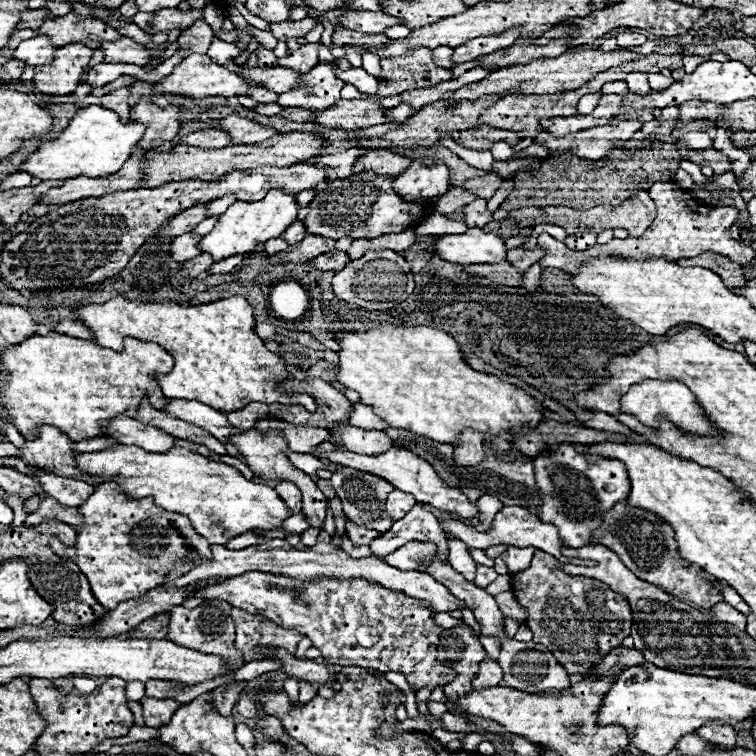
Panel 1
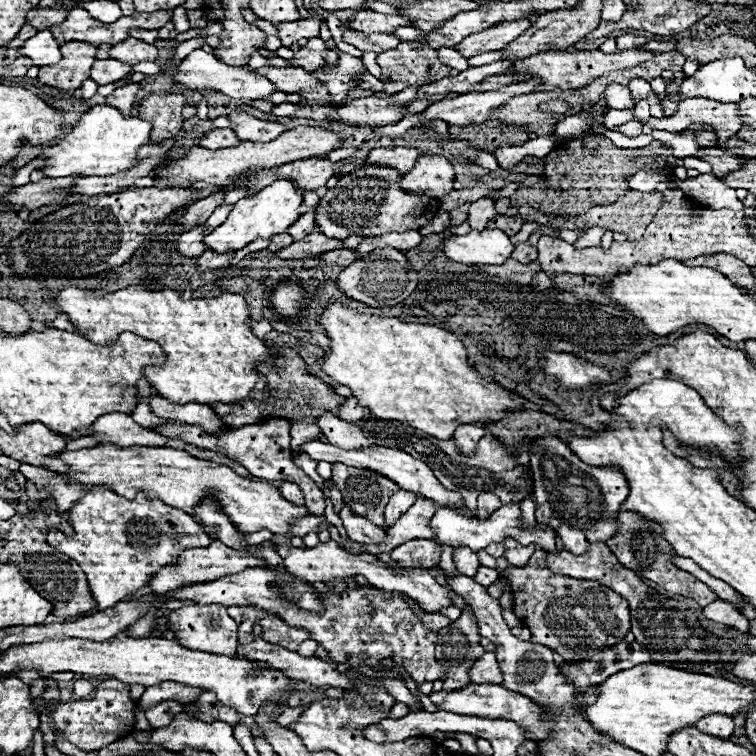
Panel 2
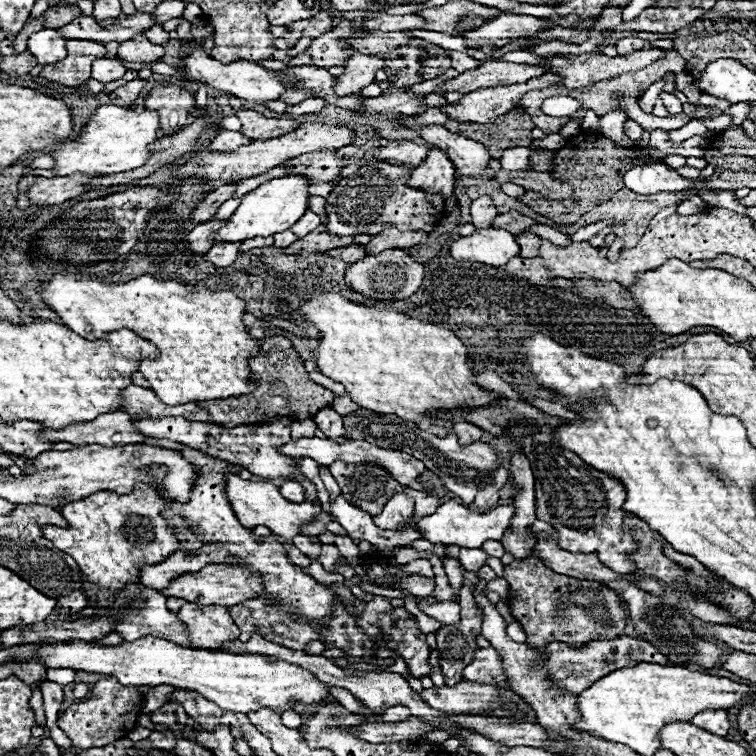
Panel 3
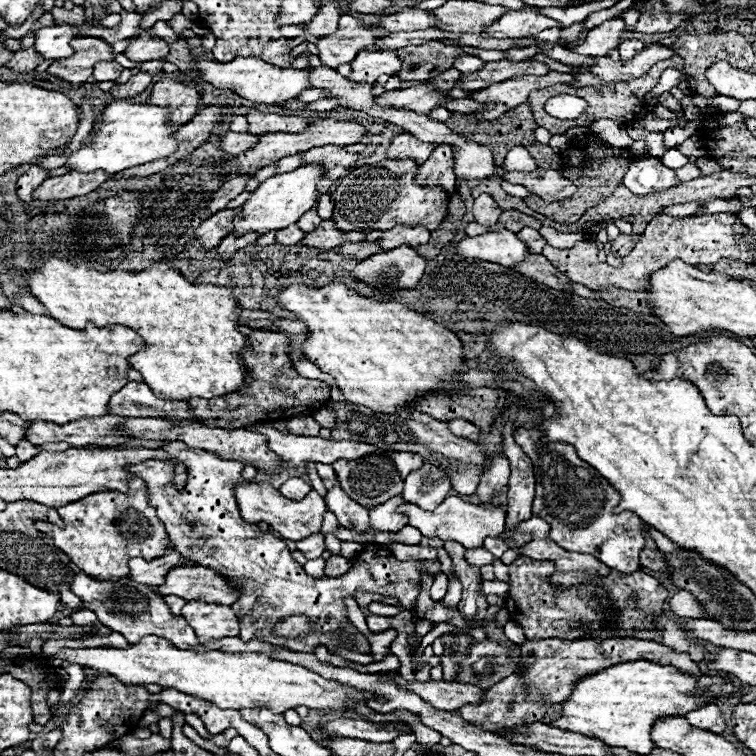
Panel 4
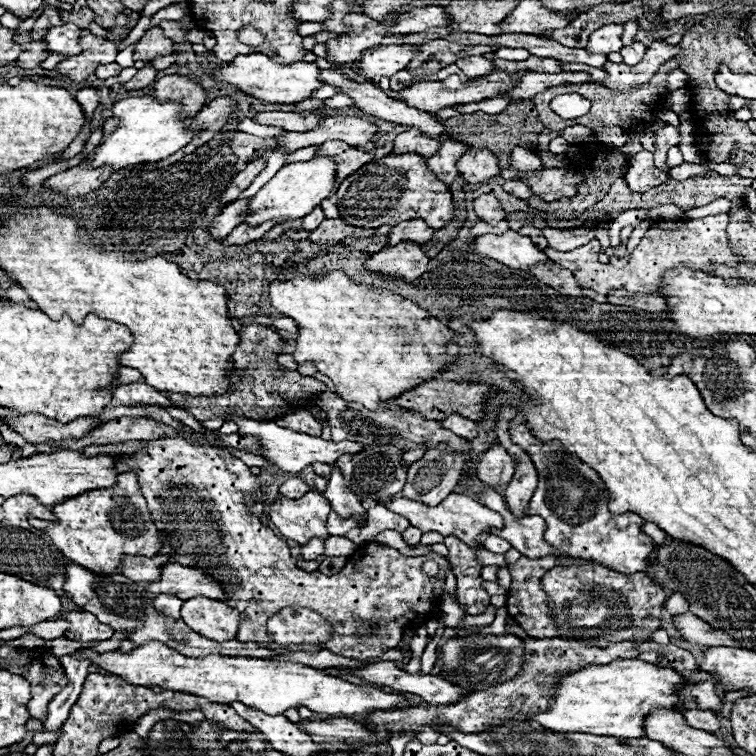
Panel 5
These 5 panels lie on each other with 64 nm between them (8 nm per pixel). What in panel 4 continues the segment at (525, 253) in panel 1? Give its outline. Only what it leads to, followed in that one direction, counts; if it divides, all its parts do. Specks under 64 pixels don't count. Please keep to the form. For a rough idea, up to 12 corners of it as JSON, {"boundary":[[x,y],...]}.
{"boundary":[[530,226],[516,236],[528,244],[528,252],[540,254],[546,240]]}

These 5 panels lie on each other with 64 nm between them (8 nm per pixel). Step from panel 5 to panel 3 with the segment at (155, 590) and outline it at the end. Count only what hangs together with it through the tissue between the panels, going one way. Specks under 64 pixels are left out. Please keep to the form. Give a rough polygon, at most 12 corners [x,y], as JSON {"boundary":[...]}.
{"boundary":[[206,566],[170,582],[164,596],[236,606],[264,594],[260,572]]}

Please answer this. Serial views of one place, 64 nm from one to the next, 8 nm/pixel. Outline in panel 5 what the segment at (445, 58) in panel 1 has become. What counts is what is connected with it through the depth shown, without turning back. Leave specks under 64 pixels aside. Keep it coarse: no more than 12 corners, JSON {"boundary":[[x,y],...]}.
{"boundary":[[482,56],[460,58],[458,66],[468,78],[484,76],[492,62]]}

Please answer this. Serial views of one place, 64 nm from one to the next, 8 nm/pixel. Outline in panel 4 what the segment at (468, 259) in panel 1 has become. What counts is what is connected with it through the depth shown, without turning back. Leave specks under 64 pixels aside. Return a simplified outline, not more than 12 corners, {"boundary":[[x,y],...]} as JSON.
{"boundary":[[510,230],[466,236],[456,254],[500,266],[528,258]]}

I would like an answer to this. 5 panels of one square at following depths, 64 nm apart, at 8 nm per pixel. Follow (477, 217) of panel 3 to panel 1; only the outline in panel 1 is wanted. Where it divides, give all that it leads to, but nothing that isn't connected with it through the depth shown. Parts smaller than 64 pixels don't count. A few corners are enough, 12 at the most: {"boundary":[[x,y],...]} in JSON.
{"boundary":[[476,198],[464,206],[468,228],[484,228],[492,222],[486,200]]}

